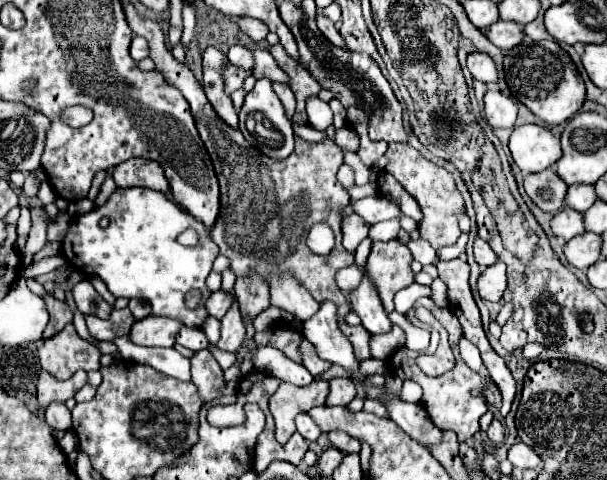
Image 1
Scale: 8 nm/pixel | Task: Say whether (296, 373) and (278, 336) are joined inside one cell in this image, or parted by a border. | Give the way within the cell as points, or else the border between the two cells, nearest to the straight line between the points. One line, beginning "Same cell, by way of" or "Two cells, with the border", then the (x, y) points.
Two cells, with the border (257, 348), (271, 346), (282, 351), (282, 354), (285, 354), (291, 361), (300, 362)

